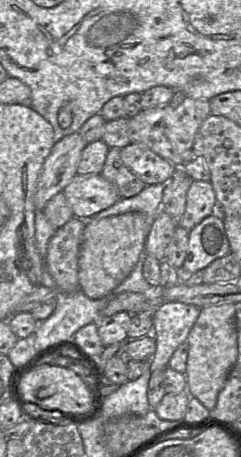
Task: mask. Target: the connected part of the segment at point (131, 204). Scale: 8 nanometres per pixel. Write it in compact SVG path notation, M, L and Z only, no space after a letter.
M165 184L145 186L139 194L131 198L121 198L111 207L92 217L79 219L87 225L93 220L101 220L129 212L140 212L146 216L146 219L155 217L162 207L164 188Z

